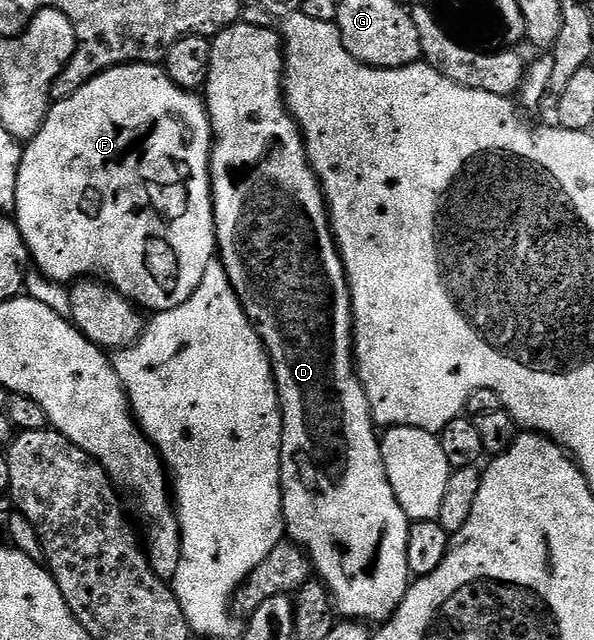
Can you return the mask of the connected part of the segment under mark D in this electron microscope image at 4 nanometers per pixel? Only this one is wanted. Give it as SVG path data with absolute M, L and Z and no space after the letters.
M237 24L226 28L221 34L211 39L212 59L210 60L210 72L208 73L208 84L204 87L202 94L206 99L208 108L208 119L212 126L212 211L214 212L214 224L216 225L216 249L218 251L218 261L224 267L225 276L230 280L246 316L252 322L253 328L258 332L258 336L264 341L264 349L268 352L268 359L272 361L272 375L276 381L276 391L280 397L280 415L284 421L284 431L282 432L282 444L280 445L280 491L284 497L284 524L286 534L291 541L301 547L305 554L312 560L315 573L319 575L328 591L332 593L332 601L339 613L348 620L359 620L365 624L383 624L392 617L400 607L400 601L406 596L410 585L410 575L406 564L406 540L408 539L409 520L402 512L398 500L394 496L394 488L390 488L390 480L386 476L386 468L382 464L382 452L380 451L380 438L378 437L378 427L372 420L372 405L368 403L368 397L364 391L364 386L360 383L360 375L356 372L356 360L354 357L354 331L352 328L352 293L348 287L348 273L344 270L344 262L340 259L340 249L336 247L336 237L332 234L332 219L328 213L328 203L324 201L324 187L321 179L316 179L316 174L312 171L312 166L308 163L308 150L304 147L305 135L301 127L296 125L295 118L288 112L284 100L284 51L282 49L282 38L279 33L267 30L264 26L244 26Z

